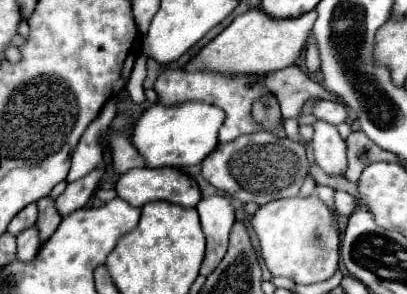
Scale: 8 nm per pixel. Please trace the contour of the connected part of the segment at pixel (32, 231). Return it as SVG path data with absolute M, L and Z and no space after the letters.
M30 227L18 235L18 253L16 259L22 263L30 263L40 249L40 239L36 235L36 227Z

